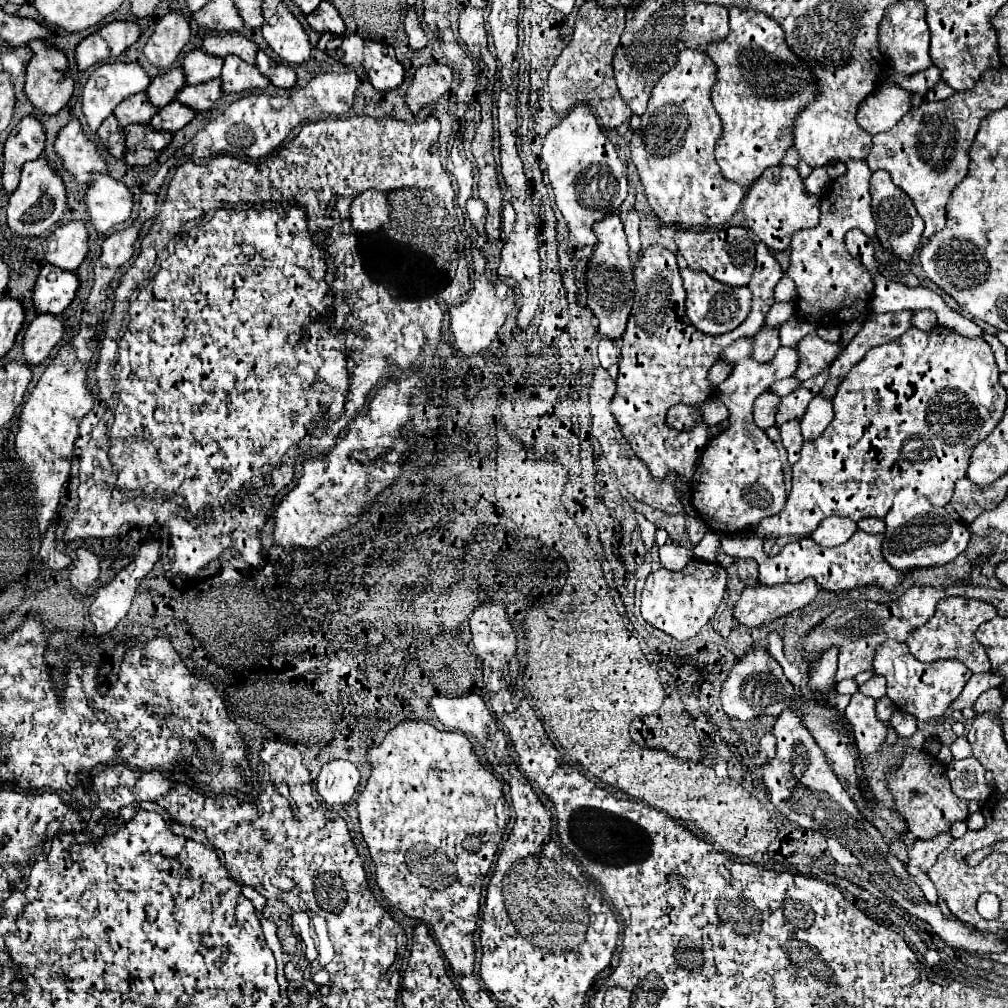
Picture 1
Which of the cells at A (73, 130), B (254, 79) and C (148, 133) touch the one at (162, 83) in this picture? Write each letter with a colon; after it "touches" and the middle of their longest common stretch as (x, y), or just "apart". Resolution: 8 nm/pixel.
A: apart
B: apart
C: apart

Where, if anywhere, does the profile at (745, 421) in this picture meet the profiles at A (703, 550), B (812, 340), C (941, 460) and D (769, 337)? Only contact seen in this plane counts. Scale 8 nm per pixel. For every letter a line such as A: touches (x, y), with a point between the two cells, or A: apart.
A: touches (714, 530)
B: touches (798, 360)
C: touches (769, 515)
D: touches (756, 358)

